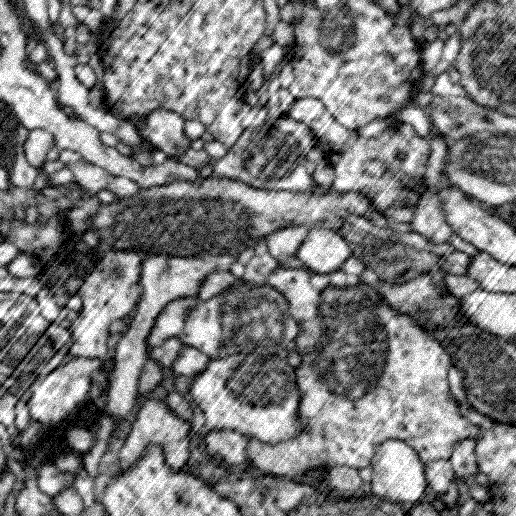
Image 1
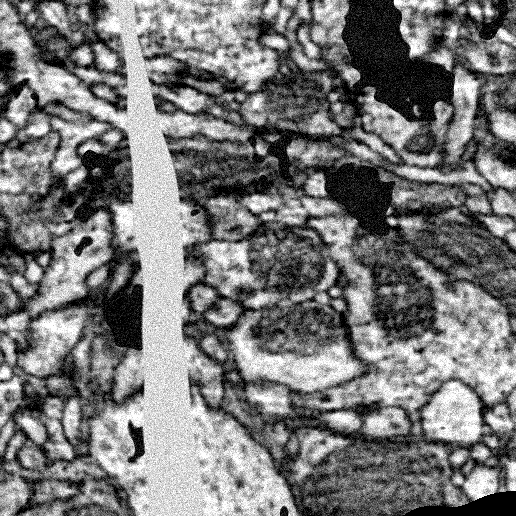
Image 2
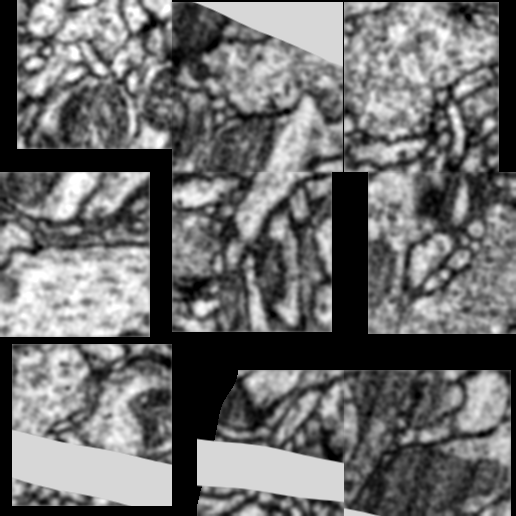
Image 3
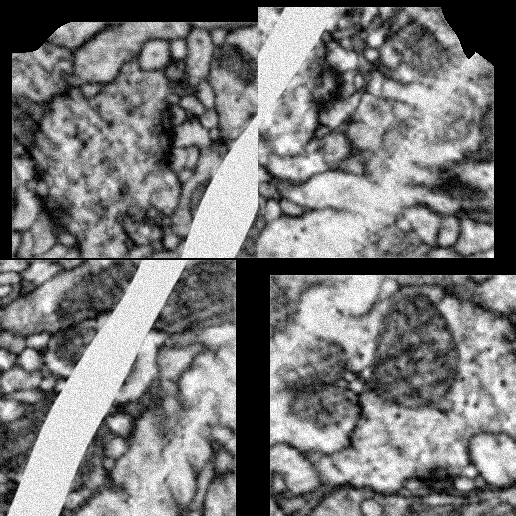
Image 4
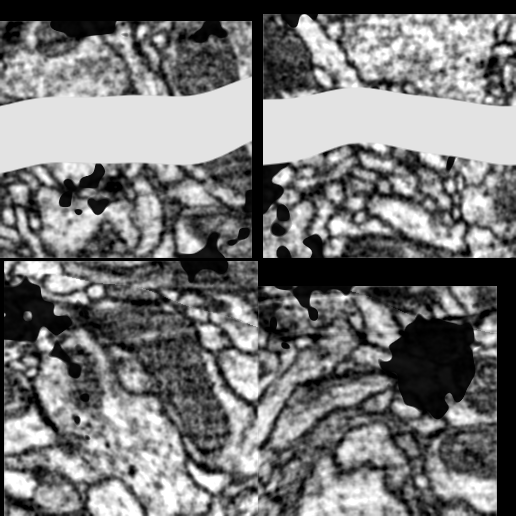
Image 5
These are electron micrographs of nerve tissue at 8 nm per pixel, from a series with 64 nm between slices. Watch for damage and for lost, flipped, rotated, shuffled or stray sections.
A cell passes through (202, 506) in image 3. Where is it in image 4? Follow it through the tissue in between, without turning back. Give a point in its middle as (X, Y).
(70, 30)

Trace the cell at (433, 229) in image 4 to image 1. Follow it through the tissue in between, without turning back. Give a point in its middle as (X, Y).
(430, 223)

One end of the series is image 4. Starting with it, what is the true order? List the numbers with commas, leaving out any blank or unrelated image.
4, 1, 2, 5, 3

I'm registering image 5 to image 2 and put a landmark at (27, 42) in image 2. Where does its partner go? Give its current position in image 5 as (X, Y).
(274, 48)

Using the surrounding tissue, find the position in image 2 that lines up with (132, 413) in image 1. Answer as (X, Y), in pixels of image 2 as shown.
(121, 364)

